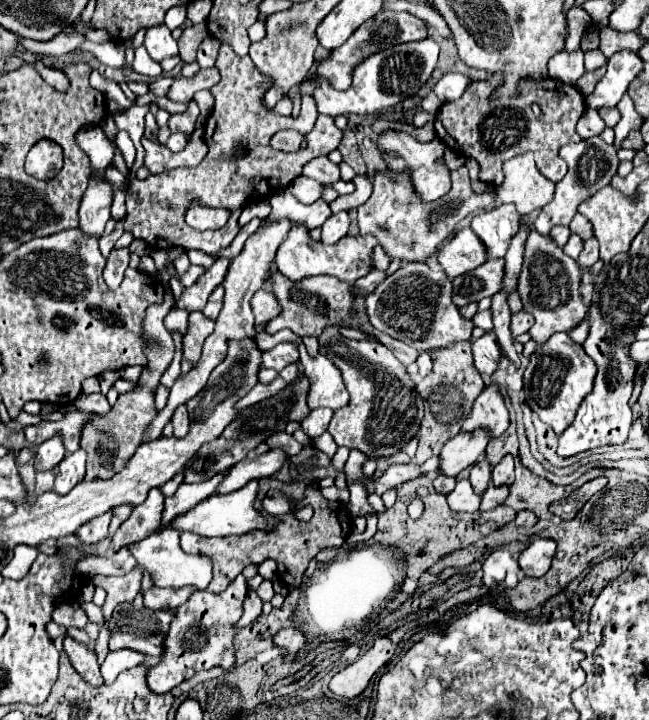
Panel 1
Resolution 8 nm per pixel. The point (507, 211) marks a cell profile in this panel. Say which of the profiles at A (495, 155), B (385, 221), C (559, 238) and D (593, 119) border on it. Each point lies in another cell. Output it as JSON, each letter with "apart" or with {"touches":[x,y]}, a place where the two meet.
{"A":"apart","B":{"touches":[491,208]},"C":"apart","D":"apart"}

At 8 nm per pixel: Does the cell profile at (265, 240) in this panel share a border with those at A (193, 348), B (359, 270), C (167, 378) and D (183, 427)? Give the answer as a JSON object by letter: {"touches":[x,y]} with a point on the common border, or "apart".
{"A":{"touches":[203,344]},"B":{"touches":[280,243]},"C":{"touches":[175,381]},"D":{"touches":[175,410]}}

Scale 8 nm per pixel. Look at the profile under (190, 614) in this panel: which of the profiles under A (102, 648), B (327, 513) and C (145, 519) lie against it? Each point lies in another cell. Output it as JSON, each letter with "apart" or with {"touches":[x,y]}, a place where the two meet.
{"A":"apart","B":{"touches":[225,588]},"C":"apart"}

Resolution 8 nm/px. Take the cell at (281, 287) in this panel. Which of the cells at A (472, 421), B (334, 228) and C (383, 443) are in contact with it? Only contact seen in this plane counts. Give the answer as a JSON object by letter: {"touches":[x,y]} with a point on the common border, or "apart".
{"A":"apart","B":"apart","C":{"touches":[393,353]}}

